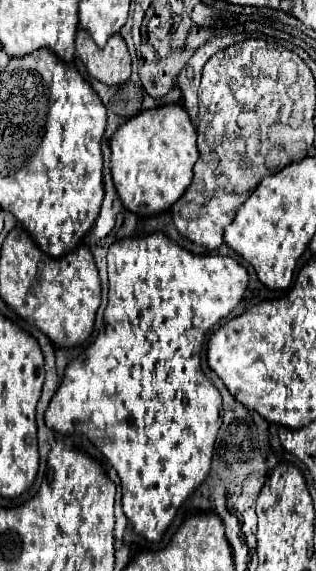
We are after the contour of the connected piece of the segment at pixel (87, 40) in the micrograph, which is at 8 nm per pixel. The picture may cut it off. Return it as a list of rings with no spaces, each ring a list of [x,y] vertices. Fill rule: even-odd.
[[[77,31],[77,57],[85,63],[89,75],[107,85],[121,85],[131,77],[131,57],[119,33],[109,37],[105,47],[97,47],[89,31]]]

